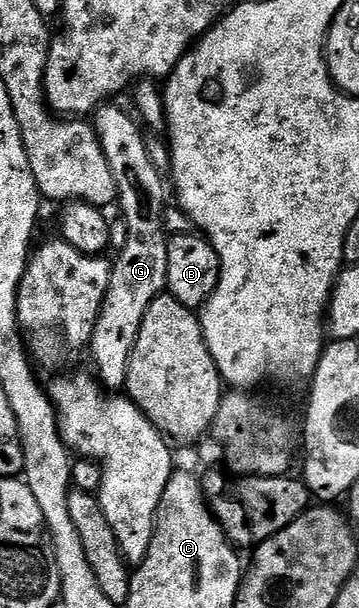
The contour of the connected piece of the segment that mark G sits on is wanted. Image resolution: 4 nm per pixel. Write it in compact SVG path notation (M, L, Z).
M110 102L92 116L94 132L98 135L104 158L108 160L108 170L118 187L116 208L122 211L122 220L126 223L126 241L110 265L108 290L104 294L100 318L96 318L96 330L88 345L88 353L94 359L96 379L106 390L125 389L128 362L136 346L144 314L148 314L148 306L152 306L152 302L166 292L168 278L168 233L162 227L162 199L166 196L167 185L160 174L156 174L156 166L152 166L152 160L148 158L143 129L136 123L135 117L127 112Z

